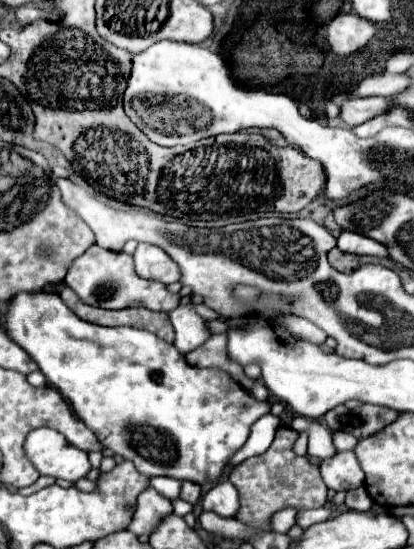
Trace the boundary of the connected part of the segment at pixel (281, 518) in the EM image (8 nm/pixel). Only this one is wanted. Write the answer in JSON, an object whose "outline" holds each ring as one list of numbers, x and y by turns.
{"outline":[[286,508,280,510,272,516,272,530,276,532,288,532,294,526,294,518,296,518,296,508]]}

